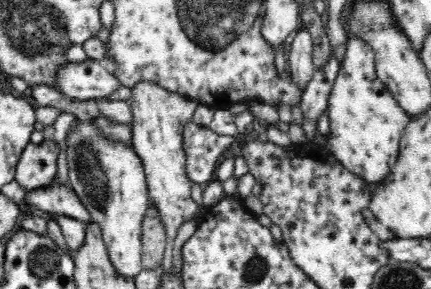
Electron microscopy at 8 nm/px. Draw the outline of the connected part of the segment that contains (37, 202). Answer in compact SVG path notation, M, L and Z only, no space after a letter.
M59 180L53 182L51 188L33 190L26 194L25 204L34 206L41 213L50 212L75 218L87 226L91 224L92 216L78 201L68 184L61 184Z

